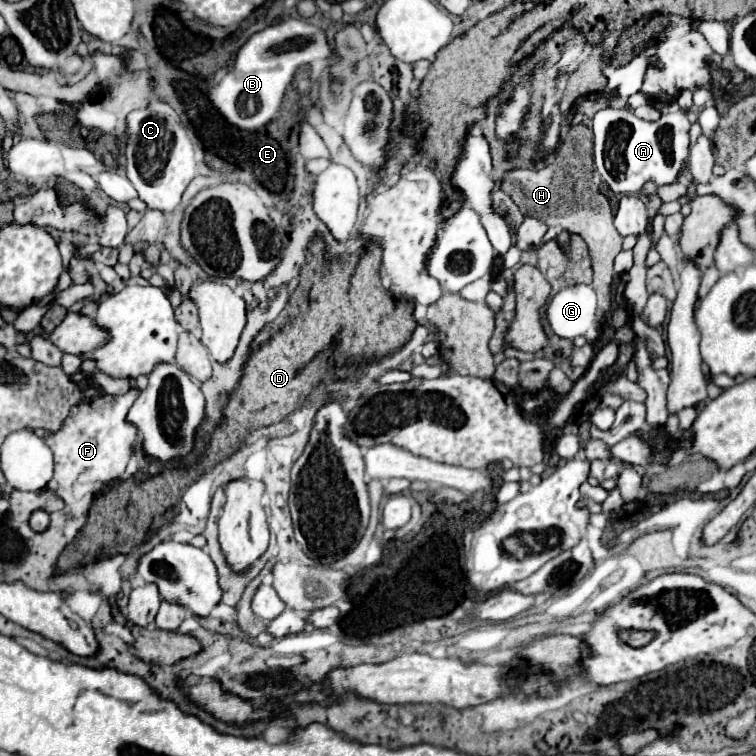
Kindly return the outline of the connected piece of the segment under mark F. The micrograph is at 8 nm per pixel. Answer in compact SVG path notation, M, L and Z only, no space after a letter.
M130 389L126 395L102 395L94 401L82 401L70 409L70 415L64 419L64 425L46 437L46 445L54 453L54 477L48 487L54 489L54 495L60 497L68 509L70 519L88 515L92 501L112 483L116 483L130 457L132 441L136 439L136 427L126 421L126 413L138 397L136 389Z

